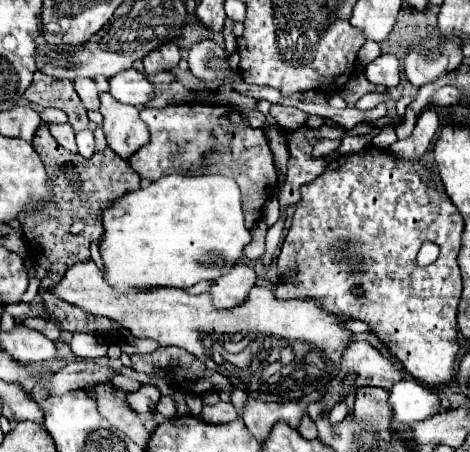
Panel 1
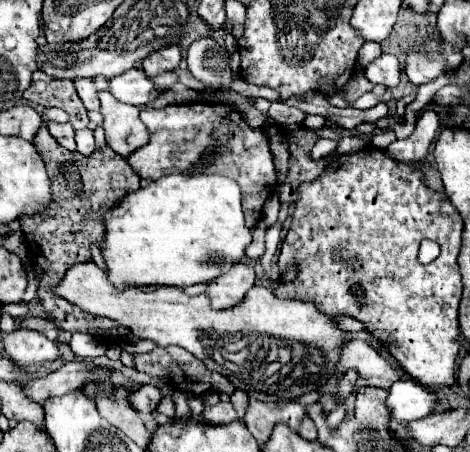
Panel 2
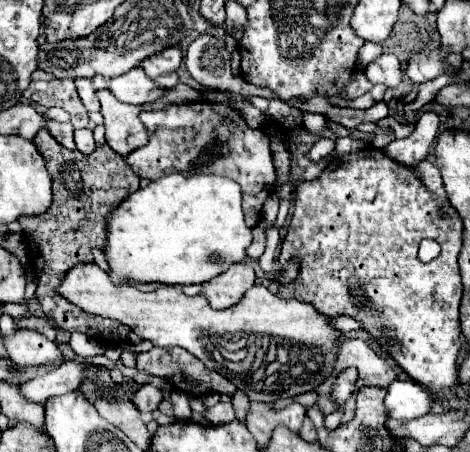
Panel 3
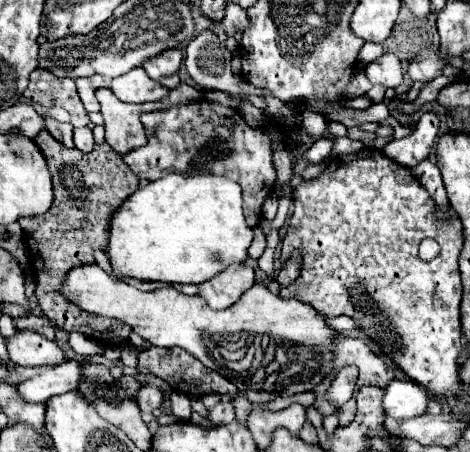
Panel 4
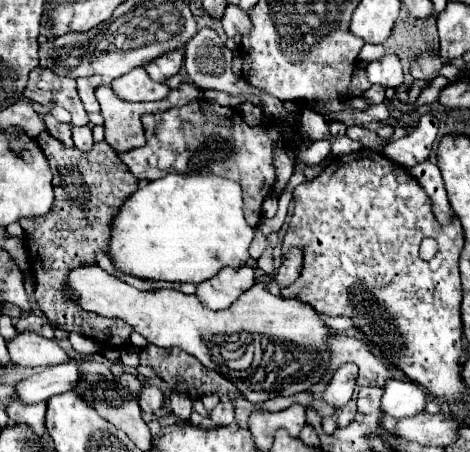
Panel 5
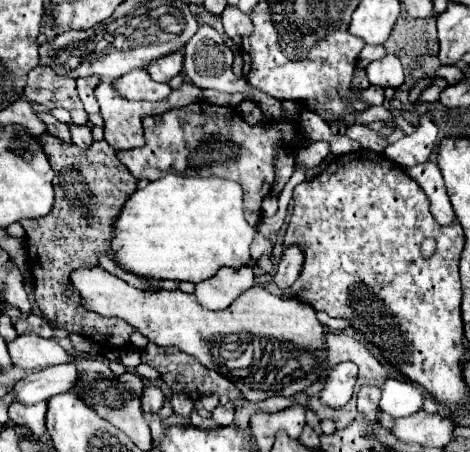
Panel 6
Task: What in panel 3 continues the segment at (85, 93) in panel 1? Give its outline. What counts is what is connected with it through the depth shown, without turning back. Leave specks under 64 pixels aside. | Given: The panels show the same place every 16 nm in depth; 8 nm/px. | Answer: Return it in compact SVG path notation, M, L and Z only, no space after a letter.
M94 76L94 78L76 78L74 80L76 84L76 90L78 90L78 96L80 100L84 102L86 110L88 112L96 112L100 110L100 102L96 98L96 92L106 88L106 80L102 76Z

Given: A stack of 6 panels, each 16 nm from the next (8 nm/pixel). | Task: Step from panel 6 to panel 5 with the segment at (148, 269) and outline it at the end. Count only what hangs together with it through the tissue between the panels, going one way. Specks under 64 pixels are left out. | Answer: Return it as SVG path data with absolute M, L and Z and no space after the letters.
M166 174L138 188L114 216L108 256L122 274L140 280L192 282L210 280L226 266L244 264L254 228L244 220L242 188L222 176Z

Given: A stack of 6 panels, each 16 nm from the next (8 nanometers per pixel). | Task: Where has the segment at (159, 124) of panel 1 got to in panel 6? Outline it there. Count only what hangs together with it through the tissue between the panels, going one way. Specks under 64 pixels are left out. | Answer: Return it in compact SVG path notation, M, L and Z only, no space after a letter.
M198 100L198 102L192 102L192 104L182 106L182 108L172 108L164 114L144 116L142 124L144 124L146 144L142 148L116 152L120 162L124 162L124 166L138 180L142 180L142 178L158 180L158 178L162 178L162 174L168 174L168 172L184 174L184 176L188 176L188 174L190 176L194 176L194 174L196 176L220 176L220 178L234 180L244 190L244 214L246 214L248 224L258 226L258 222L262 218L260 202L270 194L272 184L274 184L274 156L276 156L276 150L280 148L282 142L292 142L294 136L296 136L296 128L292 124L274 122L274 124L250 126L242 120L242 116L234 108L210 104L206 100Z

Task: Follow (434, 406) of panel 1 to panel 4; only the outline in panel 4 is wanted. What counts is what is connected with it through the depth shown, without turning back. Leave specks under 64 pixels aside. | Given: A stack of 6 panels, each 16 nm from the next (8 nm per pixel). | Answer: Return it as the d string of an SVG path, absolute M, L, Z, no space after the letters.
M392 380L386 386L384 410L396 420L408 420L426 414L430 400L430 394L420 384L412 380Z

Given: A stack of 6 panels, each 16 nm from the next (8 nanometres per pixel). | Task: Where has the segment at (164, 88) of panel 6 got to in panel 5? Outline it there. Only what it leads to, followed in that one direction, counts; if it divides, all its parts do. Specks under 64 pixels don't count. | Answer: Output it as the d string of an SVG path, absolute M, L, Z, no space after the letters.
M134 68L128 74L114 78L112 80L112 90L116 92L116 96L120 96L122 100L128 102L146 102L146 100L162 100L164 96L168 96L170 88L154 82L144 68Z

